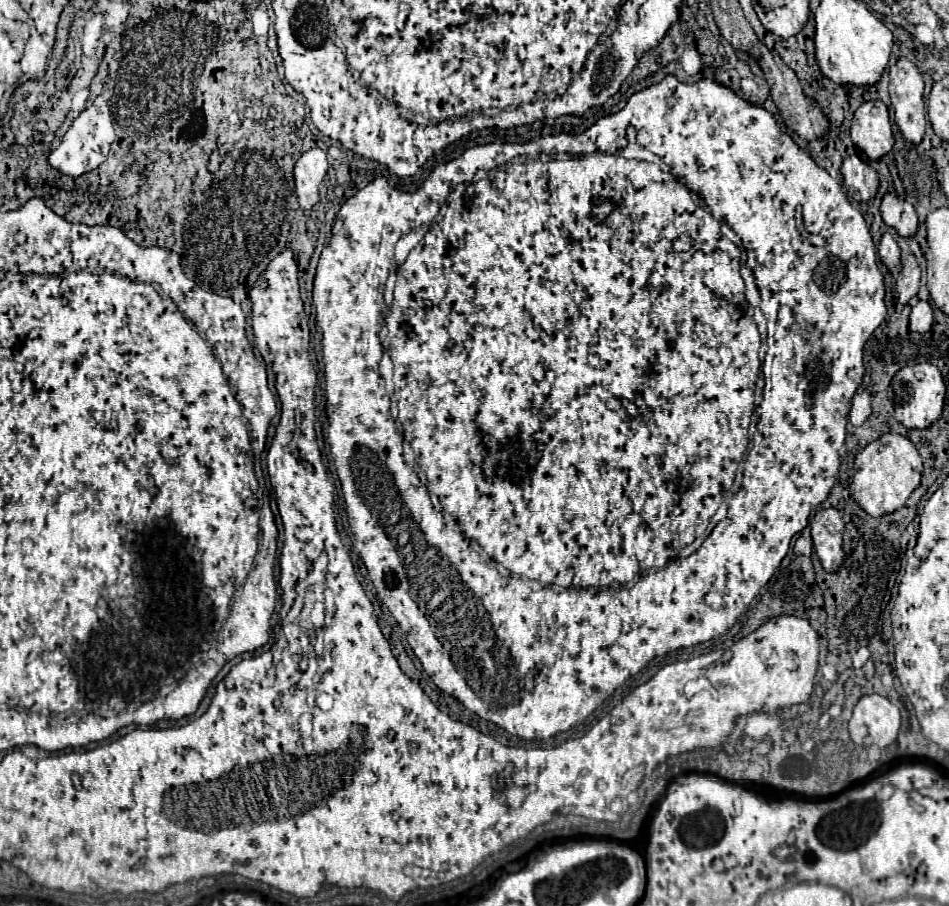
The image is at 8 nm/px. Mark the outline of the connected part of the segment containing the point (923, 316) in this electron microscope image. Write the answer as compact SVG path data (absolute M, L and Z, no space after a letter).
M914 301L910 313L910 331L926 333L932 327L932 307L928 301Z

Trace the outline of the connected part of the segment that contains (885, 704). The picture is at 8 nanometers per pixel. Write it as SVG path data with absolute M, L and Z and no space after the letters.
M864 695L848 723L850 737L856 745L892 745L900 731L900 709L882 695Z

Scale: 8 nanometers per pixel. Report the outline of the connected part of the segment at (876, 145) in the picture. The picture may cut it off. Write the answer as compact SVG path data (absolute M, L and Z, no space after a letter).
M882 101L862 103L854 113L850 137L852 143L862 149L872 161L886 155L894 145L888 107Z

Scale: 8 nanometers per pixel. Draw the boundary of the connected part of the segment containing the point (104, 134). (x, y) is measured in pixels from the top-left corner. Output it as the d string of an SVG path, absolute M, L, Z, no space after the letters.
M98 95L92 101L92 105L86 107L78 115L78 119L74 119L72 127L62 137L62 143L48 155L48 163L54 169L60 169L66 175L79 177L92 171L92 169L96 169L100 163L104 163L104 159L108 157L112 141L114 141L114 129L112 129L112 121L110 121L108 103L106 103L106 99L102 95Z

